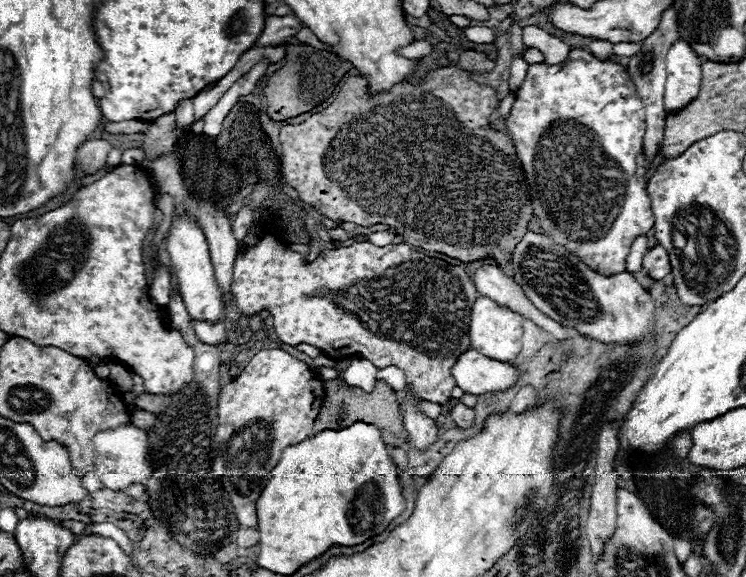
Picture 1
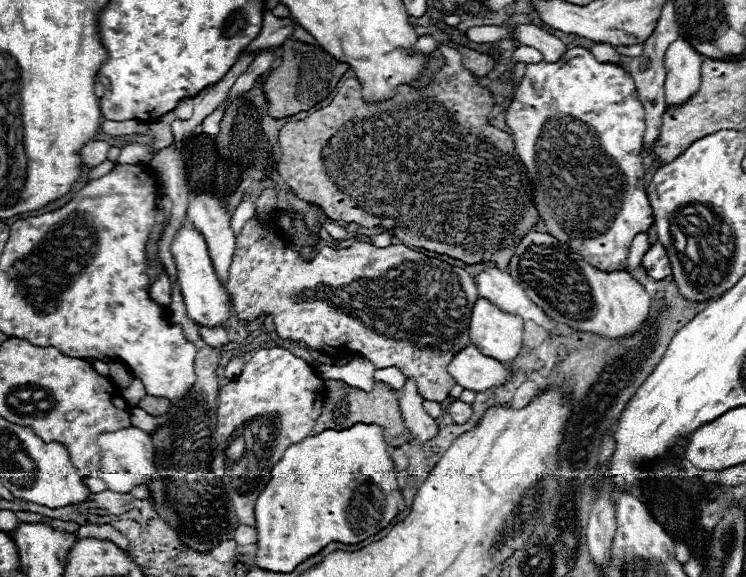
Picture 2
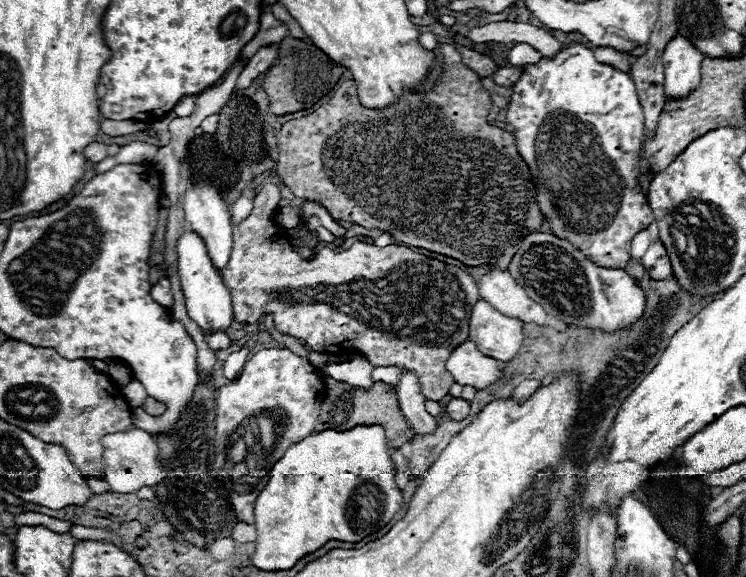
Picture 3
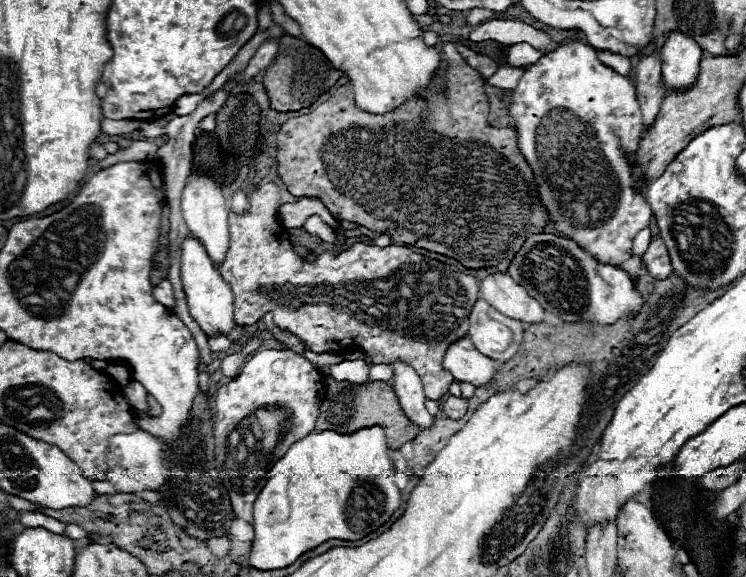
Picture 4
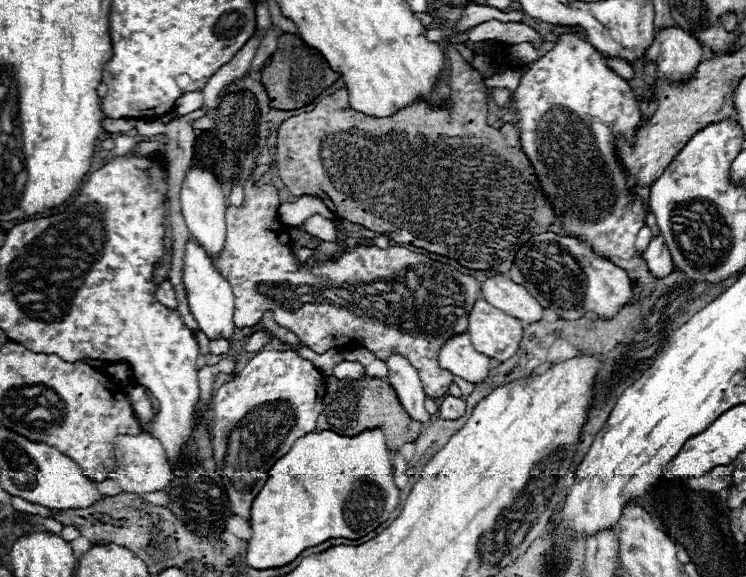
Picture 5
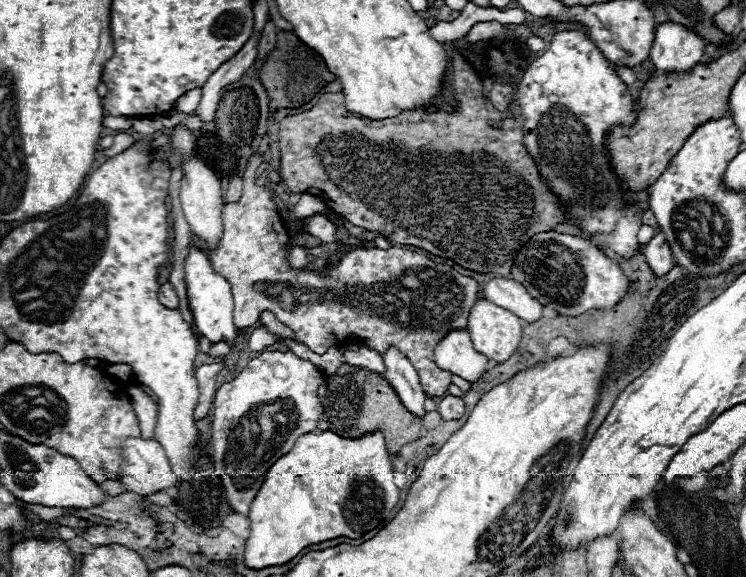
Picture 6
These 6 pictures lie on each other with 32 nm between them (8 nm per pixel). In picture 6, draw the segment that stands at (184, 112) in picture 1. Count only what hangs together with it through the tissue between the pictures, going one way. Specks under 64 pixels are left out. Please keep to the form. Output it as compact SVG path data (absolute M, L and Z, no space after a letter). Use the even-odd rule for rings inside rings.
M194 88L194 90L186 92L184 96L180 96L180 98L176 100L174 108L176 108L178 112L186 112L186 114L190 114L190 112L194 112L194 110L198 108L200 98L202 98L202 90L200 90L200 88Z

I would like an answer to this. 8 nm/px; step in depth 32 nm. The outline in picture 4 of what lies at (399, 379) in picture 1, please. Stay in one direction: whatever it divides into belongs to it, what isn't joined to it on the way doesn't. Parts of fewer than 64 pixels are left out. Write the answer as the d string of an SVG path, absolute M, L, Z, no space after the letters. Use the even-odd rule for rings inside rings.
M378 364L378 366L372 366L370 368L370 378L372 380L384 380L384 382L390 382L394 378L394 370L386 364Z

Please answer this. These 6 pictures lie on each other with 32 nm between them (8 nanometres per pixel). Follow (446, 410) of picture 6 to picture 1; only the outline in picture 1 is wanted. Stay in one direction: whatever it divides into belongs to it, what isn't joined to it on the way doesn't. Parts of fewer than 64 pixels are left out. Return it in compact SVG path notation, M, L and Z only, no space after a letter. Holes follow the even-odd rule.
M456 404L452 408L450 416L456 422L456 426L460 426L460 428L472 428L472 424L474 424L474 410L466 408L464 404Z

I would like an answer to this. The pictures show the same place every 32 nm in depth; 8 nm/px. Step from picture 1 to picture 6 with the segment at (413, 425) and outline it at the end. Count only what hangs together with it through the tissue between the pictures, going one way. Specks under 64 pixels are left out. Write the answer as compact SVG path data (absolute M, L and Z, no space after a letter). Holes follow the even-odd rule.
M390 348L384 354L384 364L386 364L386 380L396 390L404 408L416 418L424 418L426 416L426 410L424 410L426 392L422 390L416 368L396 348Z

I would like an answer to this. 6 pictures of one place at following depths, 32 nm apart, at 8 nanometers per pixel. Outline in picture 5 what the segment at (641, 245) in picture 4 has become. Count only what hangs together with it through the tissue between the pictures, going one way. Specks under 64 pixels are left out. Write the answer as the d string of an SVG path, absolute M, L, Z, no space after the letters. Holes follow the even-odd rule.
M644 226L640 232L638 232L638 236L636 236L636 254L642 254L644 252L644 248L648 248L648 244L650 244L650 240L652 240L652 230L648 228L648 226Z

